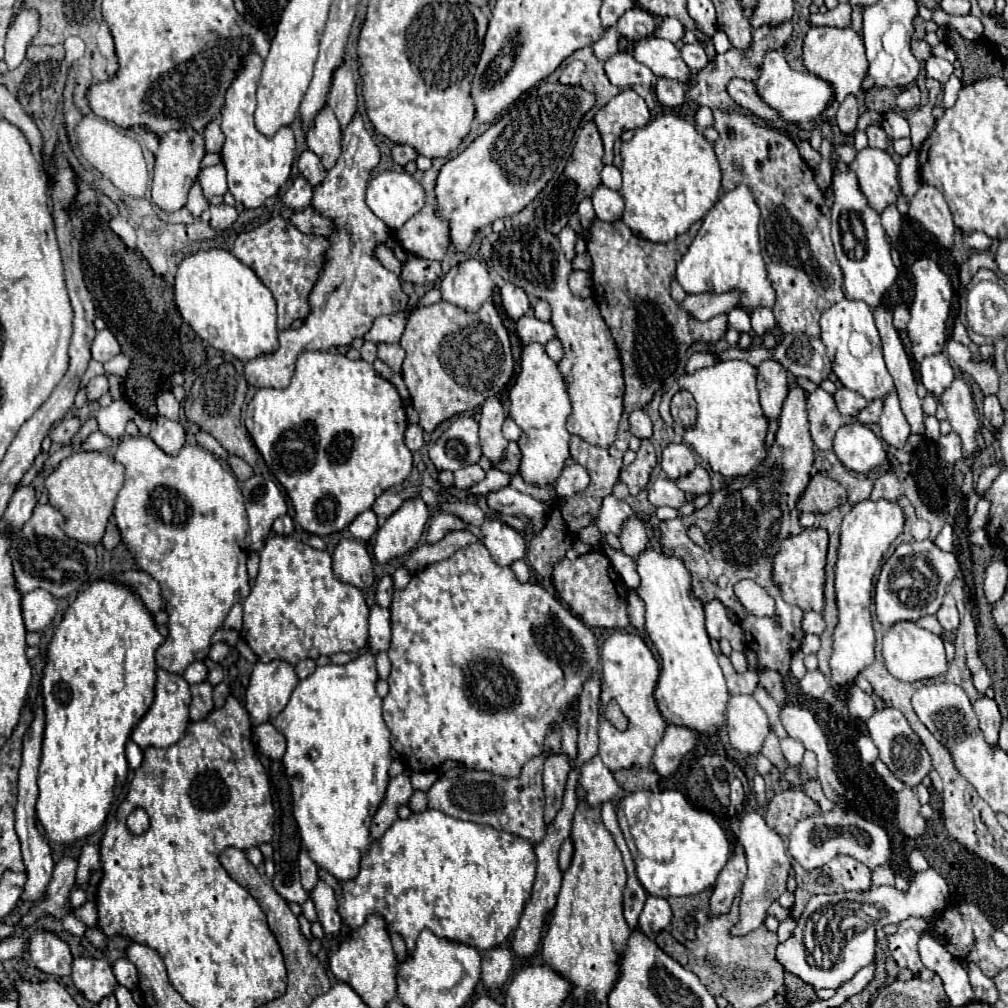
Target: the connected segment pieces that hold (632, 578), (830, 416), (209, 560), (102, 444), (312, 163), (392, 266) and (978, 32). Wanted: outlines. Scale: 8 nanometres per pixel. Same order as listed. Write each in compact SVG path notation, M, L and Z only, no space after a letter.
M602 544L602 552L608 556L608 560L612 562L612 566L614 566L614 570L622 576L622 580L626 582L626 586L628 588L634 588L634 586L638 586L638 574L636 574L636 570L634 570L634 562L632 562L632 558L630 556L626 556L622 550L614 550L610 544Z
M820 386L808 394L808 418L814 444L820 450L832 450L834 434L844 424L844 418L836 408L834 398Z
M136 436L136 438L122 438L116 452L114 452L114 458L116 462L124 464L126 468L126 474L124 474L124 486L118 494L118 500L116 500L116 506L114 506L114 520L122 532L122 540L136 552L136 562L138 566L148 572L152 578L158 580L160 588L162 588L162 596L164 596L164 602L166 602L166 612L170 616L170 622L168 622L168 628L170 628L170 634L166 638L166 642L156 650L156 664L158 668L162 670L168 670L172 674L182 674L192 662L198 662L198 660L204 660L208 656L208 642L212 638L212 634L222 626L222 622L226 620L230 608L236 604L236 602L244 602L244 598L248 598L250 594L250 578L248 578L248 572L246 572L246 532L248 532L248 518L246 518L246 508L244 508L244 498L242 498L242 492L240 492L240 486L236 482L236 478L220 464L220 460L204 450L202 446L184 446L178 456L170 456L166 454L164 450L160 450L152 438L148 436Z
M98 430L86 438L86 442L82 444L82 450L110 450L112 446L114 446L114 440L108 438L106 434L100 434Z
M304 150L298 158L298 170L300 174L312 184L312 186L318 186L322 180L324 180L324 174L326 174L326 168L322 166L320 158L316 154L312 154L312 150Z
M386 244L376 246L374 256L378 258L378 262L380 262L384 268L388 268L388 270L392 270L392 272L396 272L396 274L400 274L400 266L402 266L402 262L394 256L394 252L392 252Z
M920 4L920 16L922 16L924 20L936 22L938 26L956 28L956 30L960 32L960 36L962 36L962 38L968 38L968 40L980 38L984 32L982 22L980 22L976 16L972 16L972 14L963 16L944 14L944 10L940 10L940 8L930 10L930 8L926 8L924 4Z

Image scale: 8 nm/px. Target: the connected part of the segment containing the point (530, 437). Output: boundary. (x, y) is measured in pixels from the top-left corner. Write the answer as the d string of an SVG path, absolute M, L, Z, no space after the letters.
M542 344L524 346L524 356L520 362L522 370L510 388L510 418L520 426L522 436L518 440L522 460L520 476L524 482L534 486L552 488L560 476L566 460L570 458L570 434L566 430L566 418L572 412L566 384L556 368L556 362L548 358Z

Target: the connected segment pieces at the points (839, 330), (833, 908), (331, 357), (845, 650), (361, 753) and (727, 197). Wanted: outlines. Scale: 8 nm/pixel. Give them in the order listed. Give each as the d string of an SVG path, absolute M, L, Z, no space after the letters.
M848 298L836 302L822 314L820 328L822 328L820 338L826 344L832 370L846 388L862 394L866 400L884 398L894 388L892 376L888 374L888 368L882 358L880 336L866 302L852 302Z
M930 868L928 872L914 874L908 894L898 892L892 886L878 886L866 892L838 892L838 894L814 894L806 904L792 936L778 944L776 958L786 968L800 976L810 986L838 988L850 980L860 968L874 962L876 928L886 924L898 924L910 916L934 918L948 906L950 892L946 880Z
M302 352L296 360L290 386L280 390L260 388L246 408L244 424L268 468L288 490L296 508L296 522L306 532L318 536L344 530L360 512L368 510L384 490L400 484L412 470L412 452L404 446L408 424L402 398L398 390L362 358L348 360L344 354Z
M862 500L844 516L840 550L836 562L836 602L838 602L838 626L834 630L834 654L830 658L832 686L840 688L852 684L858 672L874 662L874 630L870 620L872 580L876 568L882 564L882 556L904 528L904 510L898 502Z
M372 606L368 634L368 654L342 666L318 666L314 674L298 682L290 702L274 718L276 730L286 736L288 744L282 762L290 780L302 846L338 882L348 882L360 872L360 858L372 844L372 814L384 800L390 780L390 730L382 718L382 700L374 690L378 680L374 654L390 648L388 608Z
M740 184L730 192L724 192L714 208L702 220L702 226L692 240L688 252L682 256L676 268L676 280L688 294L700 292L726 292L738 288L746 294L746 300L740 302L740 308L752 312L758 306L774 306L774 290L766 274L766 266L760 254L758 240L760 208L748 186Z

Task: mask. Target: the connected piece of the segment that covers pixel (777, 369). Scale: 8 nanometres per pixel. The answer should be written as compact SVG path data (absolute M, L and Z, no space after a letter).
M764 360L758 366L758 388L764 416L772 422L780 416L780 406L788 394L788 374L780 362Z

